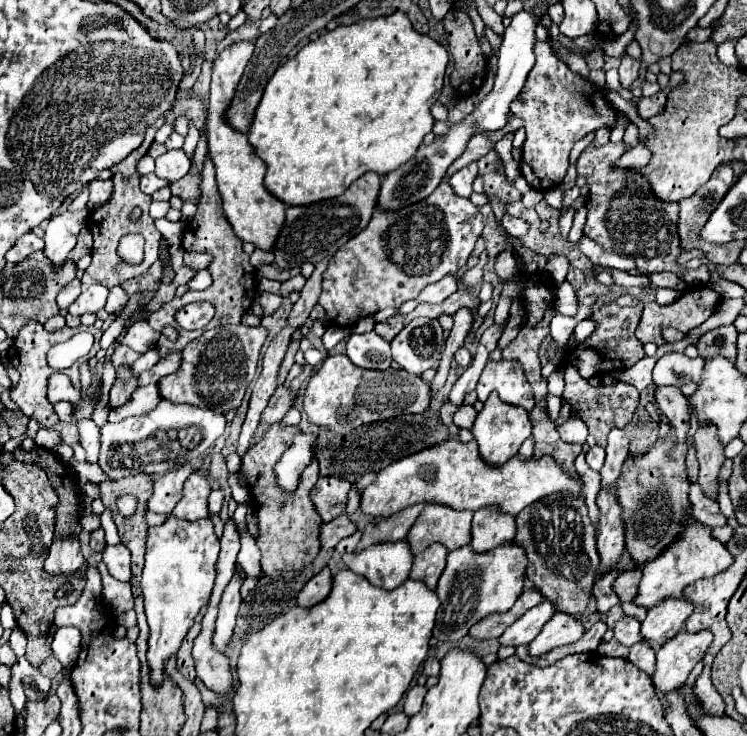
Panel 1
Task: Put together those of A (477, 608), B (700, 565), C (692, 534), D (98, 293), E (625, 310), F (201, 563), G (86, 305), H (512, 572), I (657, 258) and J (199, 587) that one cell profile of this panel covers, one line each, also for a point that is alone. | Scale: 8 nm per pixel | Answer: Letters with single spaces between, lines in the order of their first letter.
A H
B C
D G
E
F J
I

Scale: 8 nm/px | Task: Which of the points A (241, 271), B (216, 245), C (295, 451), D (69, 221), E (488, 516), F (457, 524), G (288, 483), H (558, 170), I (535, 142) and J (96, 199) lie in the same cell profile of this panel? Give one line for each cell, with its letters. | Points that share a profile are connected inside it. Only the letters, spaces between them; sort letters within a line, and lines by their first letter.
A B
C G
D
E
F
H I
J

